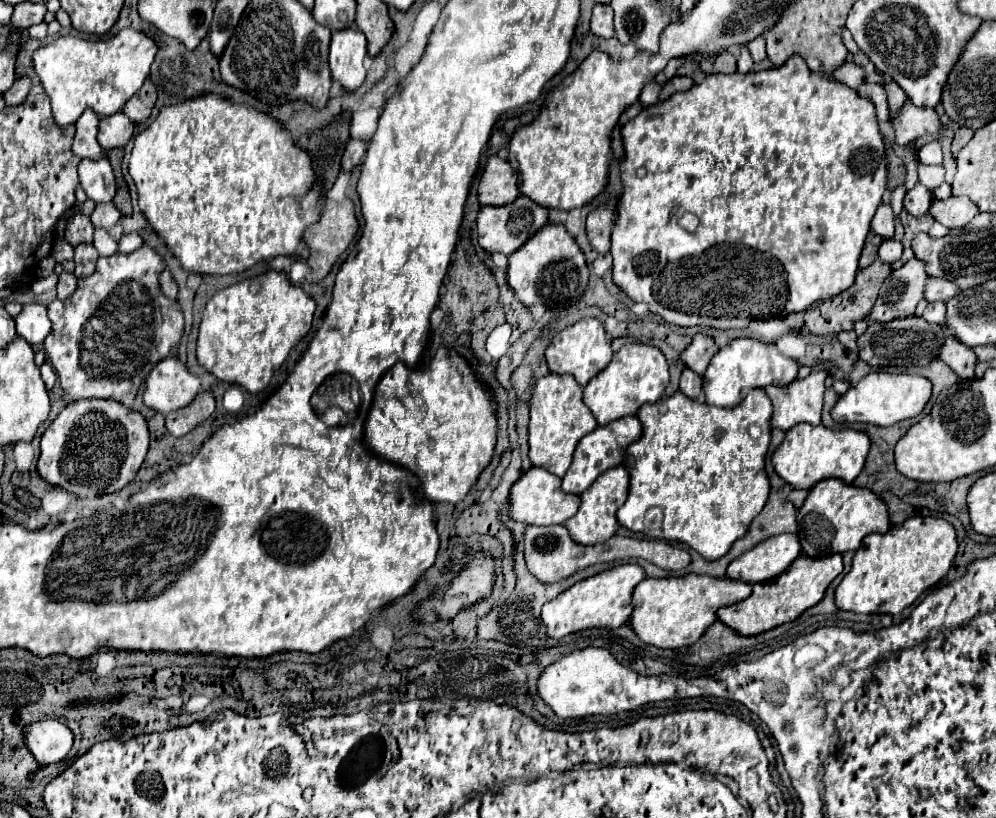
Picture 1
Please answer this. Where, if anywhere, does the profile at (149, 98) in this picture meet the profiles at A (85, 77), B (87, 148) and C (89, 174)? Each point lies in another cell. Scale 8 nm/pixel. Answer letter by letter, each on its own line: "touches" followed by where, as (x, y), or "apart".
A: touches (135, 93)
B: apart
C: apart

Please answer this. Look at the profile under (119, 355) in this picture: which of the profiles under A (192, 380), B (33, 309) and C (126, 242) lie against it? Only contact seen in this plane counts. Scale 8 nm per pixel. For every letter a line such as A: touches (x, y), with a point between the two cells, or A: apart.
A: touches (155, 365)
B: touches (51, 325)
C: touches (130, 251)

